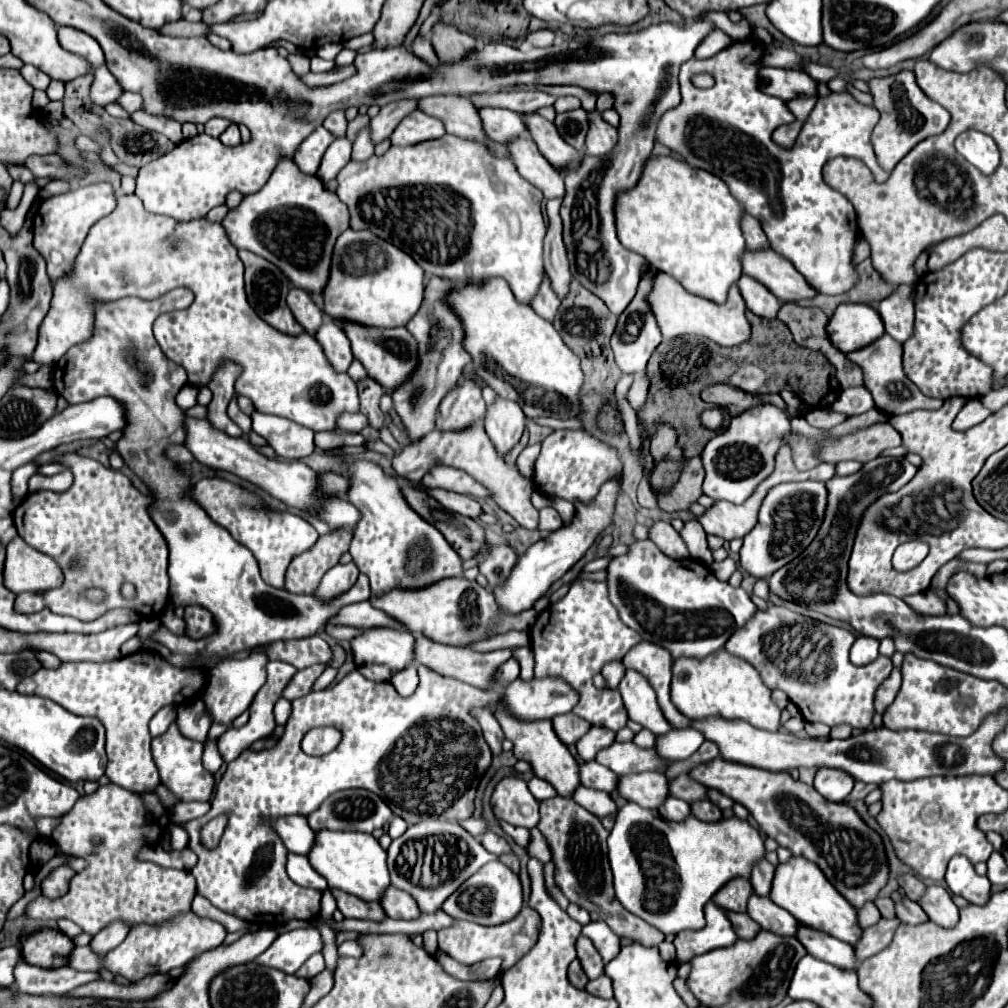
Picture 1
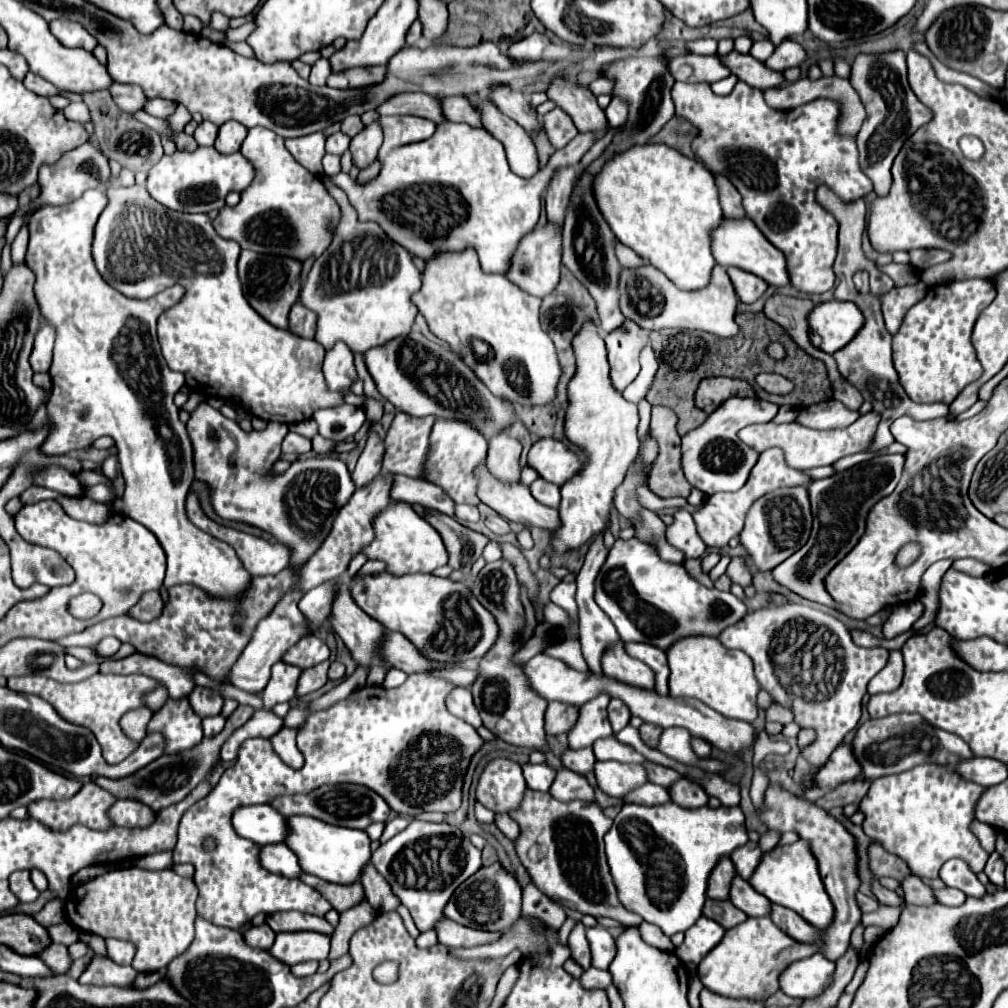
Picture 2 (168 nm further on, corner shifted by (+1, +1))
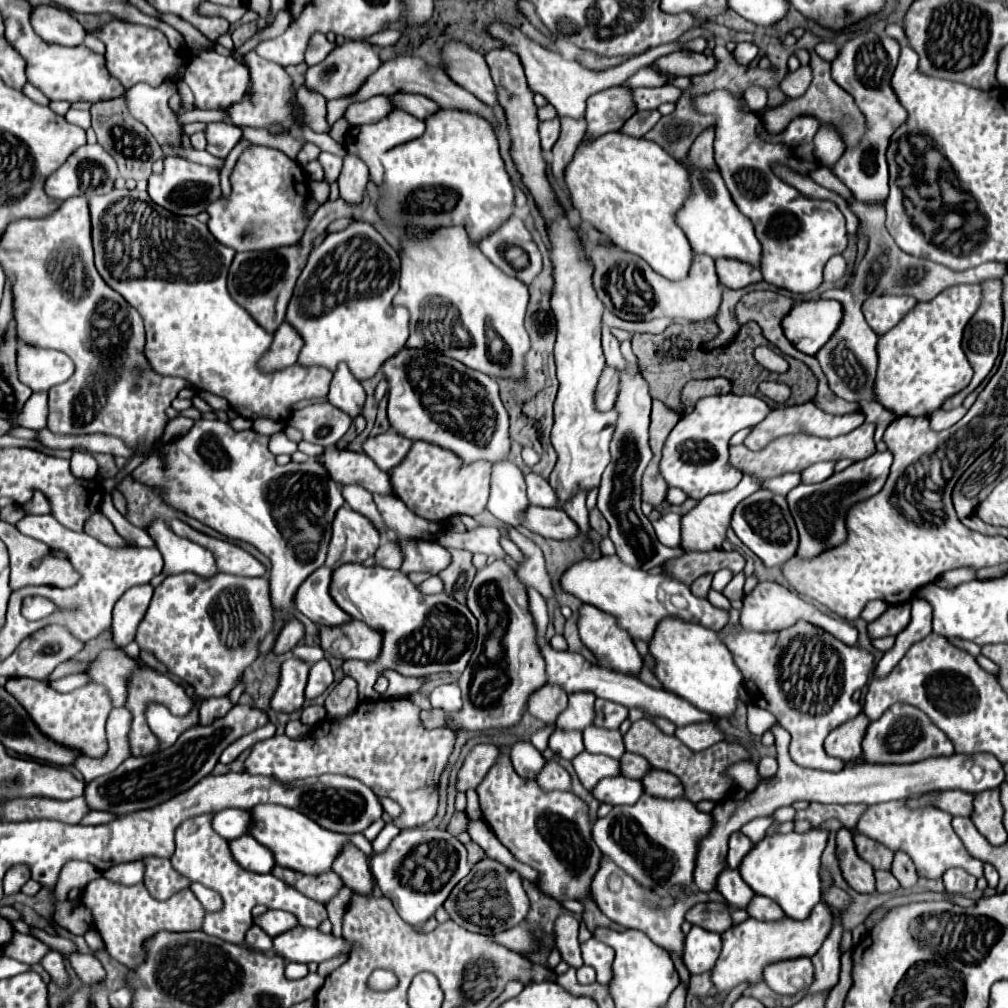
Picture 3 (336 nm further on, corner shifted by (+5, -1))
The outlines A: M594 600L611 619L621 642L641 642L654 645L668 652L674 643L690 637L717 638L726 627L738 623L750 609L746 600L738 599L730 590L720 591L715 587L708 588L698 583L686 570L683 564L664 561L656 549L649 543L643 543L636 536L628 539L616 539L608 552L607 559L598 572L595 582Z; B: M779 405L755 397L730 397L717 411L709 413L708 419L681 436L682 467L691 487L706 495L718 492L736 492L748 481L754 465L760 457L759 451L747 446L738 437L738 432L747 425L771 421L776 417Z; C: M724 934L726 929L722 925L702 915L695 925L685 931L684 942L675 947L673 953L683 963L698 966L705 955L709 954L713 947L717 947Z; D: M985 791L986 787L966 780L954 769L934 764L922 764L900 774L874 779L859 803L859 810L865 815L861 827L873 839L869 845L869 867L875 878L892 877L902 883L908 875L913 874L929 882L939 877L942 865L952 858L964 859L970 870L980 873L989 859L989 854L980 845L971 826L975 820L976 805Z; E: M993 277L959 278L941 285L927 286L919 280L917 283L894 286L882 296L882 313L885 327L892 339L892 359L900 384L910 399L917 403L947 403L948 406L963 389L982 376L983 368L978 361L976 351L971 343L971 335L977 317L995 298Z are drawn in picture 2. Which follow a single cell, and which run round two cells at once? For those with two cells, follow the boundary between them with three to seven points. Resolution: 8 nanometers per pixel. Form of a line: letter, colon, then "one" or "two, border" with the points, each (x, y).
A: one
B: one
C: one
D: two, border (873, 842), (877, 841), (885, 850), (896, 854), (911, 873)
E: two, border (927, 286), (925, 294), (905, 313), (899, 328), (893, 336)

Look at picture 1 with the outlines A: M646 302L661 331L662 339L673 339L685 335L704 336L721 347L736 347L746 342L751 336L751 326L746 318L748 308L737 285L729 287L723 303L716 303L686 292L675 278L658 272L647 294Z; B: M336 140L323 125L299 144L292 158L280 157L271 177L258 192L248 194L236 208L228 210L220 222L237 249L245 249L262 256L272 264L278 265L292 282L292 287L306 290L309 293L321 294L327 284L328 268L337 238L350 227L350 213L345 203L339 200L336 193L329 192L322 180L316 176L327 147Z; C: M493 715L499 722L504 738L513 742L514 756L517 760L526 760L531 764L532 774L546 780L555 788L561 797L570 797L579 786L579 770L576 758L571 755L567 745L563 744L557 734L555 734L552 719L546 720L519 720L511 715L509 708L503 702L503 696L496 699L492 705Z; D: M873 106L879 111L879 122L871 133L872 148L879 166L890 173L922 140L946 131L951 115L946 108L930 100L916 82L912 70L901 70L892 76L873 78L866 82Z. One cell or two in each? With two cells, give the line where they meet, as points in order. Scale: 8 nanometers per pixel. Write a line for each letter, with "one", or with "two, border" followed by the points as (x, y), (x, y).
A: one
B: two, border (292, 158), (300, 169), (315, 175)
C: one
D: one

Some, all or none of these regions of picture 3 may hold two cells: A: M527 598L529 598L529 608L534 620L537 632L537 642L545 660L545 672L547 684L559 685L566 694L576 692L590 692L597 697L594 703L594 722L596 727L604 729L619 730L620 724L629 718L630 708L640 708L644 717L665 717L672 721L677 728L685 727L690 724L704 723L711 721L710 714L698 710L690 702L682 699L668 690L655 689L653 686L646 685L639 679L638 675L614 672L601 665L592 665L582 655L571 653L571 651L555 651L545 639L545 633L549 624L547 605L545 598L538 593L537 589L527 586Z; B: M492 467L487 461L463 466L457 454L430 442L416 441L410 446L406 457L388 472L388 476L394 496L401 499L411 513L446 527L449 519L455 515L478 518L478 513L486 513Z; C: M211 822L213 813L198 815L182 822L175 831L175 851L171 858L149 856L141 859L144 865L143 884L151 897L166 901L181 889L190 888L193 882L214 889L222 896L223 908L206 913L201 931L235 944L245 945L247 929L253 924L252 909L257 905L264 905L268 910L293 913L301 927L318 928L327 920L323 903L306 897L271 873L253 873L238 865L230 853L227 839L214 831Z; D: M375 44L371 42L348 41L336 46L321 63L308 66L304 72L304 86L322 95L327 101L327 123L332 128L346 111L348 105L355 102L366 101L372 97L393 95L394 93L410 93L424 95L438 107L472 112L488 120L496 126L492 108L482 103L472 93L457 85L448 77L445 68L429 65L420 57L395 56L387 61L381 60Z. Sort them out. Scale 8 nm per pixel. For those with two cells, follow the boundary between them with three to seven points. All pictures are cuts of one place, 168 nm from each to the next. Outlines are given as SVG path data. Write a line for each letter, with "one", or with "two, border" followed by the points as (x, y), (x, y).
A: two, border (597, 698), (600, 697), (623, 704), (628, 710)
B: one
C: two, border (170, 858), (171, 865), (192, 882)
D: two, border (383, 62), (351, 96), (330, 99), (327, 102)

